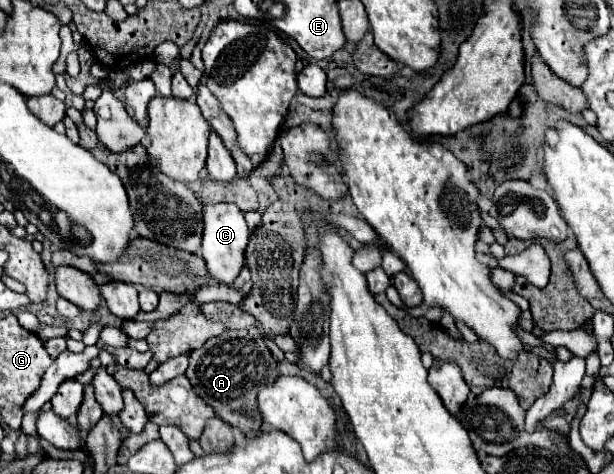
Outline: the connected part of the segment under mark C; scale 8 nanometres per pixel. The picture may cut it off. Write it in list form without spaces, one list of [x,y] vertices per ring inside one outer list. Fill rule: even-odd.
[[[202,203],[202,205],[204,205],[202,257],[206,259],[206,269],[216,283],[232,287],[244,267],[244,251],[250,239],[250,231],[246,227],[242,211],[234,203],[218,203],[218,205]]]

